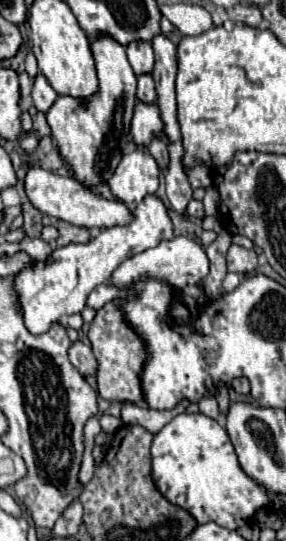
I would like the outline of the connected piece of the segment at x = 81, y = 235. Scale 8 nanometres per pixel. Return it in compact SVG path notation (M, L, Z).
M57 221L57 231L59 231L59 239L57 245L69 245L69 243L87 243L89 241L89 233L85 227L77 227L65 221Z

